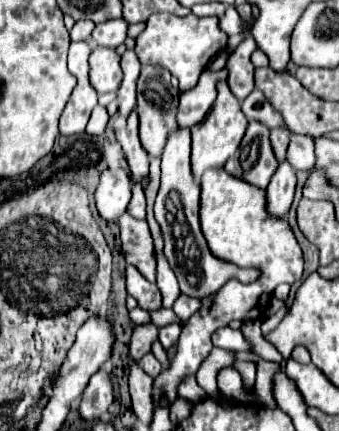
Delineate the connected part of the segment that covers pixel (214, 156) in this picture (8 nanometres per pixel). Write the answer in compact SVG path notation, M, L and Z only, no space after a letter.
M221 80L217 84L217 92L219 94L217 94L213 110L209 110L209 114L201 120L201 124L195 124L195 128L191 128L191 138L193 138L191 170L197 180L201 180L201 174L209 168L223 168L223 164L229 160L229 156L235 154L235 150L239 148L241 138L245 136L245 130L247 130L247 118L241 112L241 104L231 94L225 80Z

